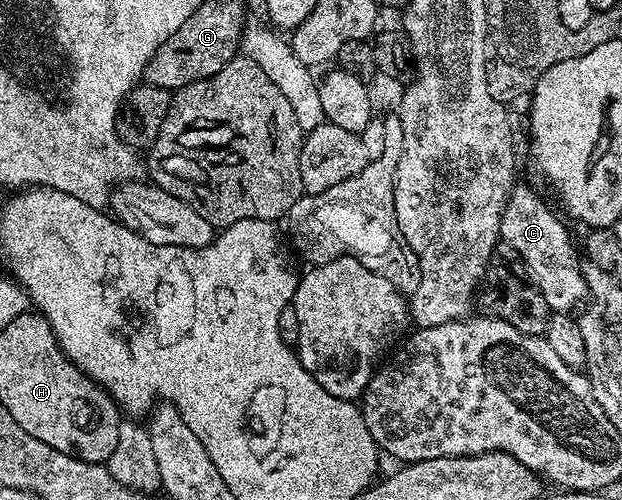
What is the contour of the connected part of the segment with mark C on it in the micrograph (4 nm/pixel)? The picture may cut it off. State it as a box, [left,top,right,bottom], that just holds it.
[500,186,587,312]

